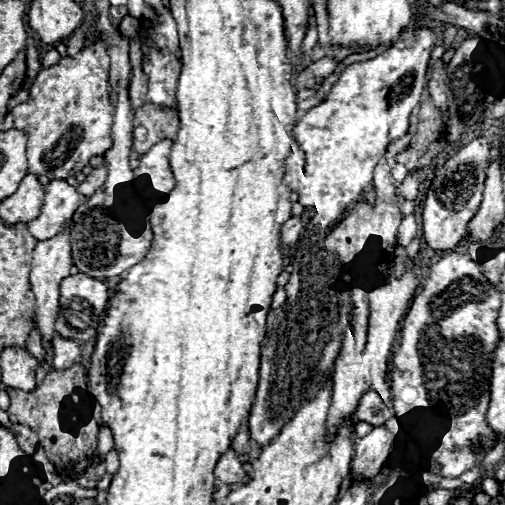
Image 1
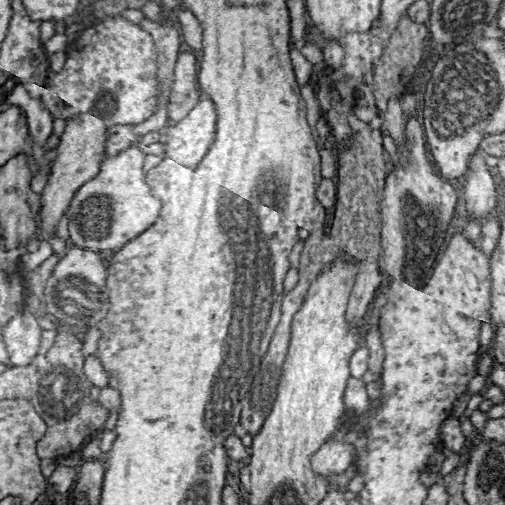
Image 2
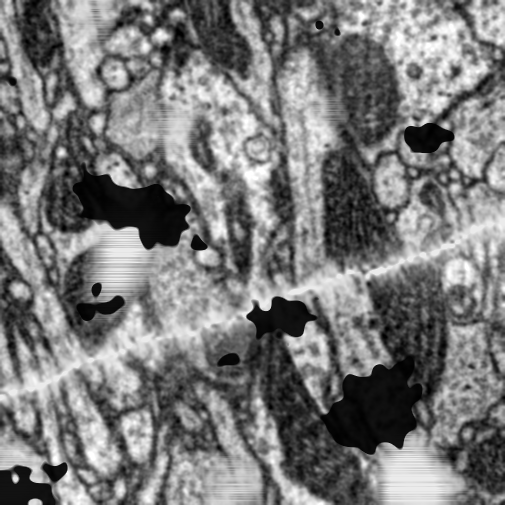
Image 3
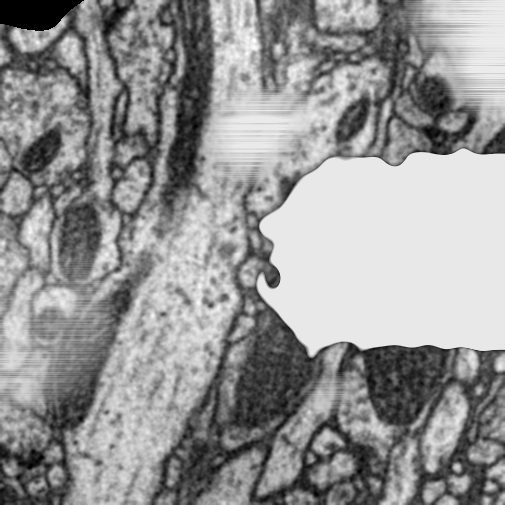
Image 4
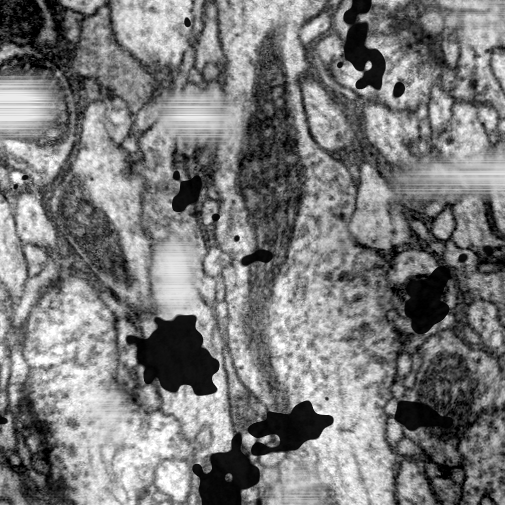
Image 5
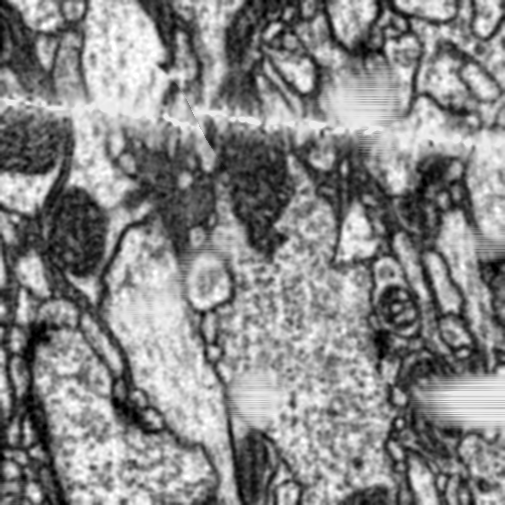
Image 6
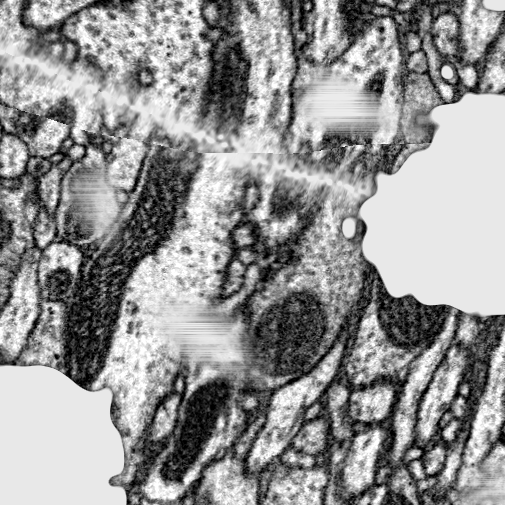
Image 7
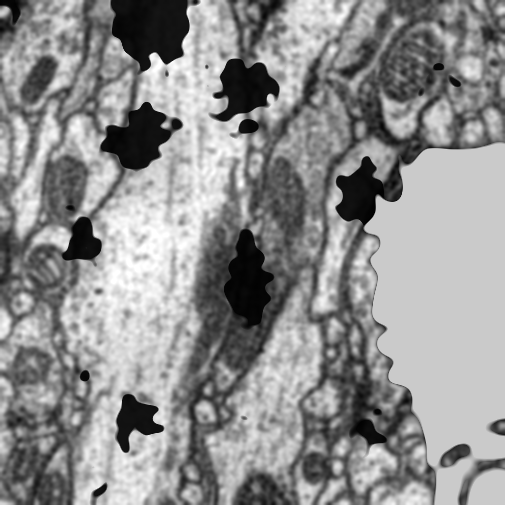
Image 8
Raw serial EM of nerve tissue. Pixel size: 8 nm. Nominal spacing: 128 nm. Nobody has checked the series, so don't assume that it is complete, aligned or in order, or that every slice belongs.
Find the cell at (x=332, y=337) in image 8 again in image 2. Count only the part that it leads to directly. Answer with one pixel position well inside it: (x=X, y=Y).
(x=358, y=365)

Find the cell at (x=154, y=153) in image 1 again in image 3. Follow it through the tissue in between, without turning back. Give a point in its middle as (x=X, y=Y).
(x=391, y=184)

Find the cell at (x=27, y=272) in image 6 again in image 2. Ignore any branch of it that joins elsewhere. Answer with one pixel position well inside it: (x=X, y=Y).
(x=479, y=195)

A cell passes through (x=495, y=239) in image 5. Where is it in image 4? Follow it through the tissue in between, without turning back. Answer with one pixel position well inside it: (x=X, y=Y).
(x=15, y=198)

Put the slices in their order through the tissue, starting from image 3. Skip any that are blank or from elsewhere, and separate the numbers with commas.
3, 7, 4, 1, 8, 2, 5, 6

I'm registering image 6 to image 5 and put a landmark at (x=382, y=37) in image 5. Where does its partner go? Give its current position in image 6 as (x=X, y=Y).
(x=347, y=40)

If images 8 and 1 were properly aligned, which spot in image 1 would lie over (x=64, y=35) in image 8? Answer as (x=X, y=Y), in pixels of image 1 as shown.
(x=112, y=92)

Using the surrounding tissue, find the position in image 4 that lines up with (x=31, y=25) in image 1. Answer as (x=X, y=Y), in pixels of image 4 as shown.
(x=13, y=33)

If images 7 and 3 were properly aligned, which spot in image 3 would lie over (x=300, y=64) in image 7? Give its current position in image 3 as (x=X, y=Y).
(x=264, y=67)

